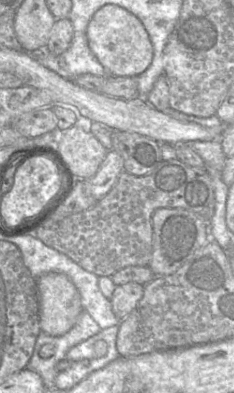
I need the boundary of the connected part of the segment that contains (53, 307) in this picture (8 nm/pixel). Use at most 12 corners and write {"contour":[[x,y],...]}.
{"contour":[[66,274],[36,283],[41,331],[65,334],[83,311]]}

